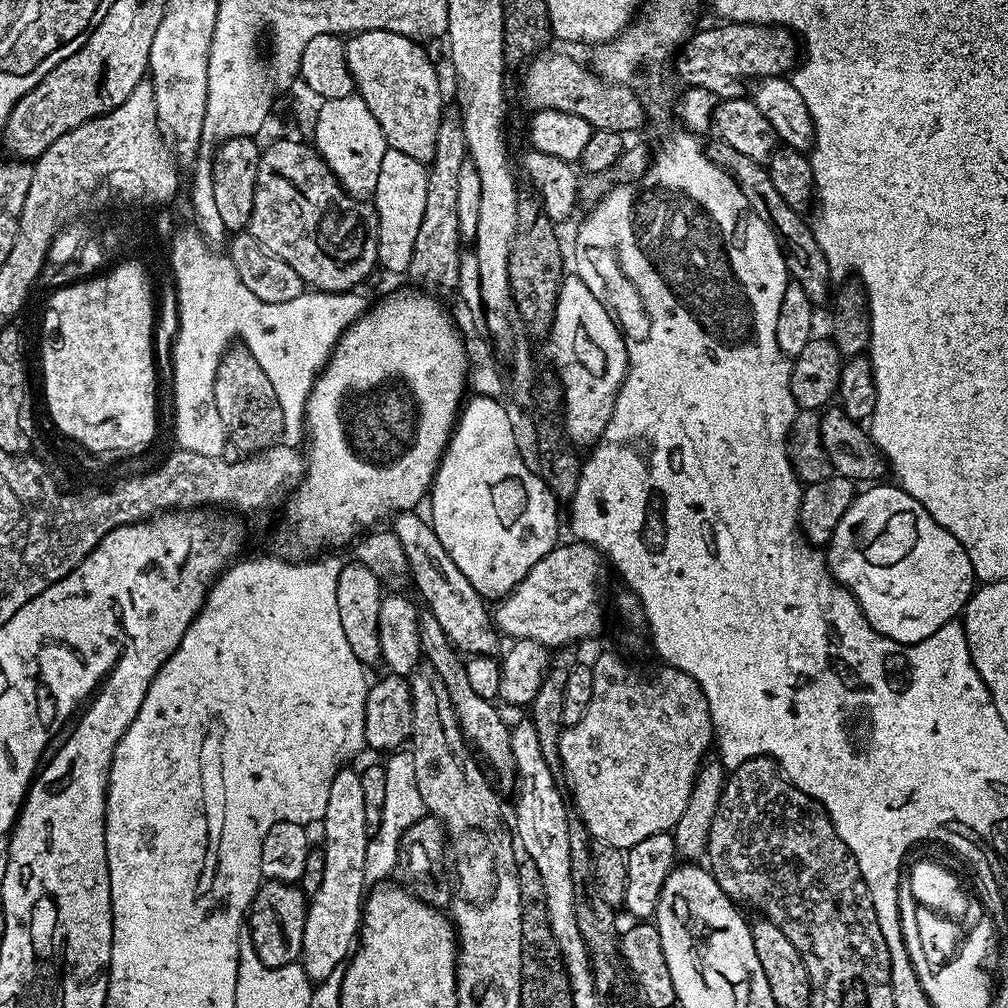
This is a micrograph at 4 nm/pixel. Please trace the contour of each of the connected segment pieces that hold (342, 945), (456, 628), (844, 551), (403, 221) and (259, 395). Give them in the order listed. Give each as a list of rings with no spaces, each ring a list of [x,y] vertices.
[[[344,767],[331,780],[326,802],[326,814],[321,821],[324,841],[325,871],[321,885],[309,899],[306,924],[303,926],[300,963],[308,979],[317,984],[332,970],[343,965],[355,947],[360,920],[363,916],[363,899],[366,895],[364,863],[370,833],[366,830],[366,806],[363,801],[362,782],[359,773]]]
[[[417,511],[399,512],[391,521],[391,529],[403,548],[406,568],[425,601],[425,607],[433,612],[444,634],[454,647],[466,656],[495,655],[499,631],[495,628],[485,597],[480,596],[466,579],[466,574],[454,565],[454,560],[443,549],[431,523],[420,518]]]
[[[876,482],[865,488],[868,489],[865,492],[863,489],[857,495],[856,500],[850,506],[850,510],[846,510],[846,514],[842,514],[842,522],[838,522],[831,540],[826,545],[828,571],[831,572],[837,582],[844,585],[852,593],[852,596],[860,604],[862,614],[868,619],[875,632],[899,644],[917,644],[926,638],[930,638],[930,634],[934,634],[942,626],[953,623],[963,613],[964,607],[968,605],[968,600],[974,591],[972,563],[966,554],[966,550],[962,550],[962,542],[958,542],[958,538],[954,538],[954,534],[950,534],[950,530],[942,530],[942,526],[938,526],[938,522],[934,522],[934,518],[930,518],[930,514],[926,514],[926,510],[919,502],[910,494],[903,492],[895,483]]]
[[[388,148],[382,158],[382,170],[378,174],[378,186],[374,193],[376,213],[380,218],[380,243],[410,246],[418,238],[418,226],[422,226],[422,214],[426,211],[428,168],[402,150]]]
[[[246,346],[229,347],[222,359],[218,362],[218,370],[214,378],[214,402],[218,406],[218,418],[222,418],[222,426],[226,440],[232,443],[242,454],[255,454],[271,448],[279,441],[283,434],[280,426],[280,408],[276,406],[274,389],[270,386],[270,379],[252,357],[250,350]]]

